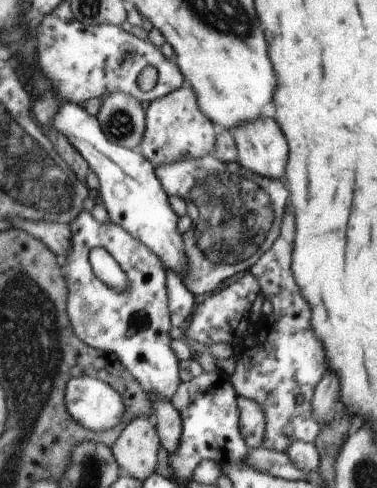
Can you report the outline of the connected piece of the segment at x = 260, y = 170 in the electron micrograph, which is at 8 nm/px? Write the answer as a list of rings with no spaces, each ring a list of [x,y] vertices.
[[[258,119],[256,123],[240,125],[232,131],[242,169],[260,175],[262,179],[282,179],[286,165],[286,141],[272,119]]]

